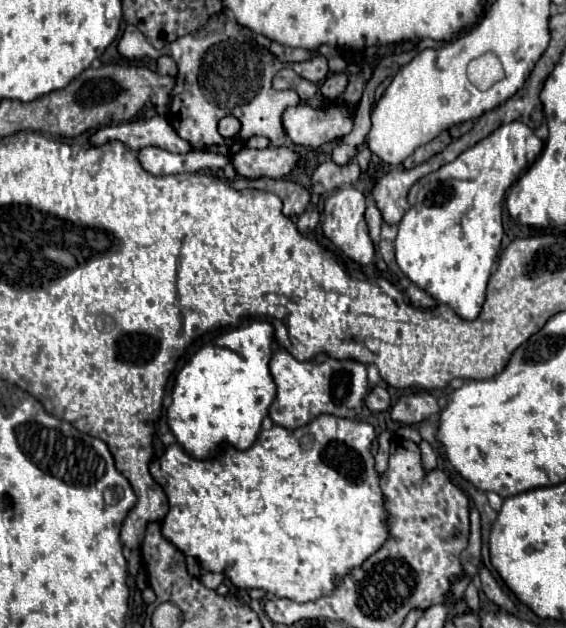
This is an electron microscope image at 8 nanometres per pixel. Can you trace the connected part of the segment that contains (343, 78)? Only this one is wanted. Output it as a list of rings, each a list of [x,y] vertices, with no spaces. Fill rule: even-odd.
[[[333,73],[333,75],[329,75],[329,77],[323,81],[321,93],[323,93],[327,99],[337,99],[337,97],[343,93],[345,85],[347,85],[347,75],[345,75],[345,73]]]

